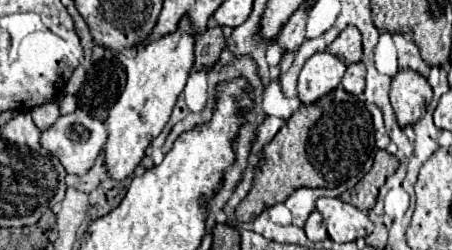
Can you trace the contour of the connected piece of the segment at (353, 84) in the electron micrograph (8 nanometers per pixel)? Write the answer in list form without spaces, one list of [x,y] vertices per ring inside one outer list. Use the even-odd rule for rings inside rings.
[[[352,63],[352,65],[348,65],[348,69],[342,77],[342,85],[348,93],[360,95],[364,91],[364,77],[366,77],[366,67],[362,63]]]

